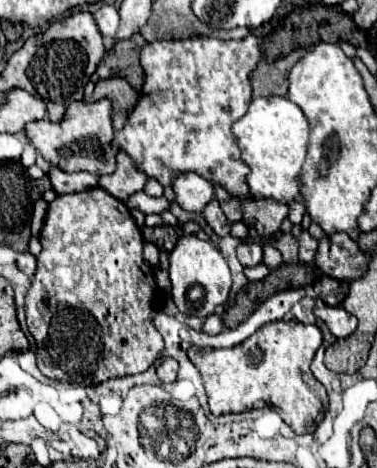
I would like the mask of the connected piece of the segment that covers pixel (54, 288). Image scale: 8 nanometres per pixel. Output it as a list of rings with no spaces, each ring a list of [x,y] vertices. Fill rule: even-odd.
[[[92,188],[76,194],[60,194],[48,204],[48,214],[40,230],[40,244],[42,252],[36,258],[38,268],[26,294],[26,324],[36,340],[38,368],[46,378],[90,386],[106,382],[110,378],[146,372],[156,360],[162,358],[164,340],[150,318],[150,300],[156,284],[150,268],[144,266],[142,232],[124,202],[112,198],[102,188]],[[44,310],[56,310],[56,314],[52,312],[50,324],[46,326]]]

